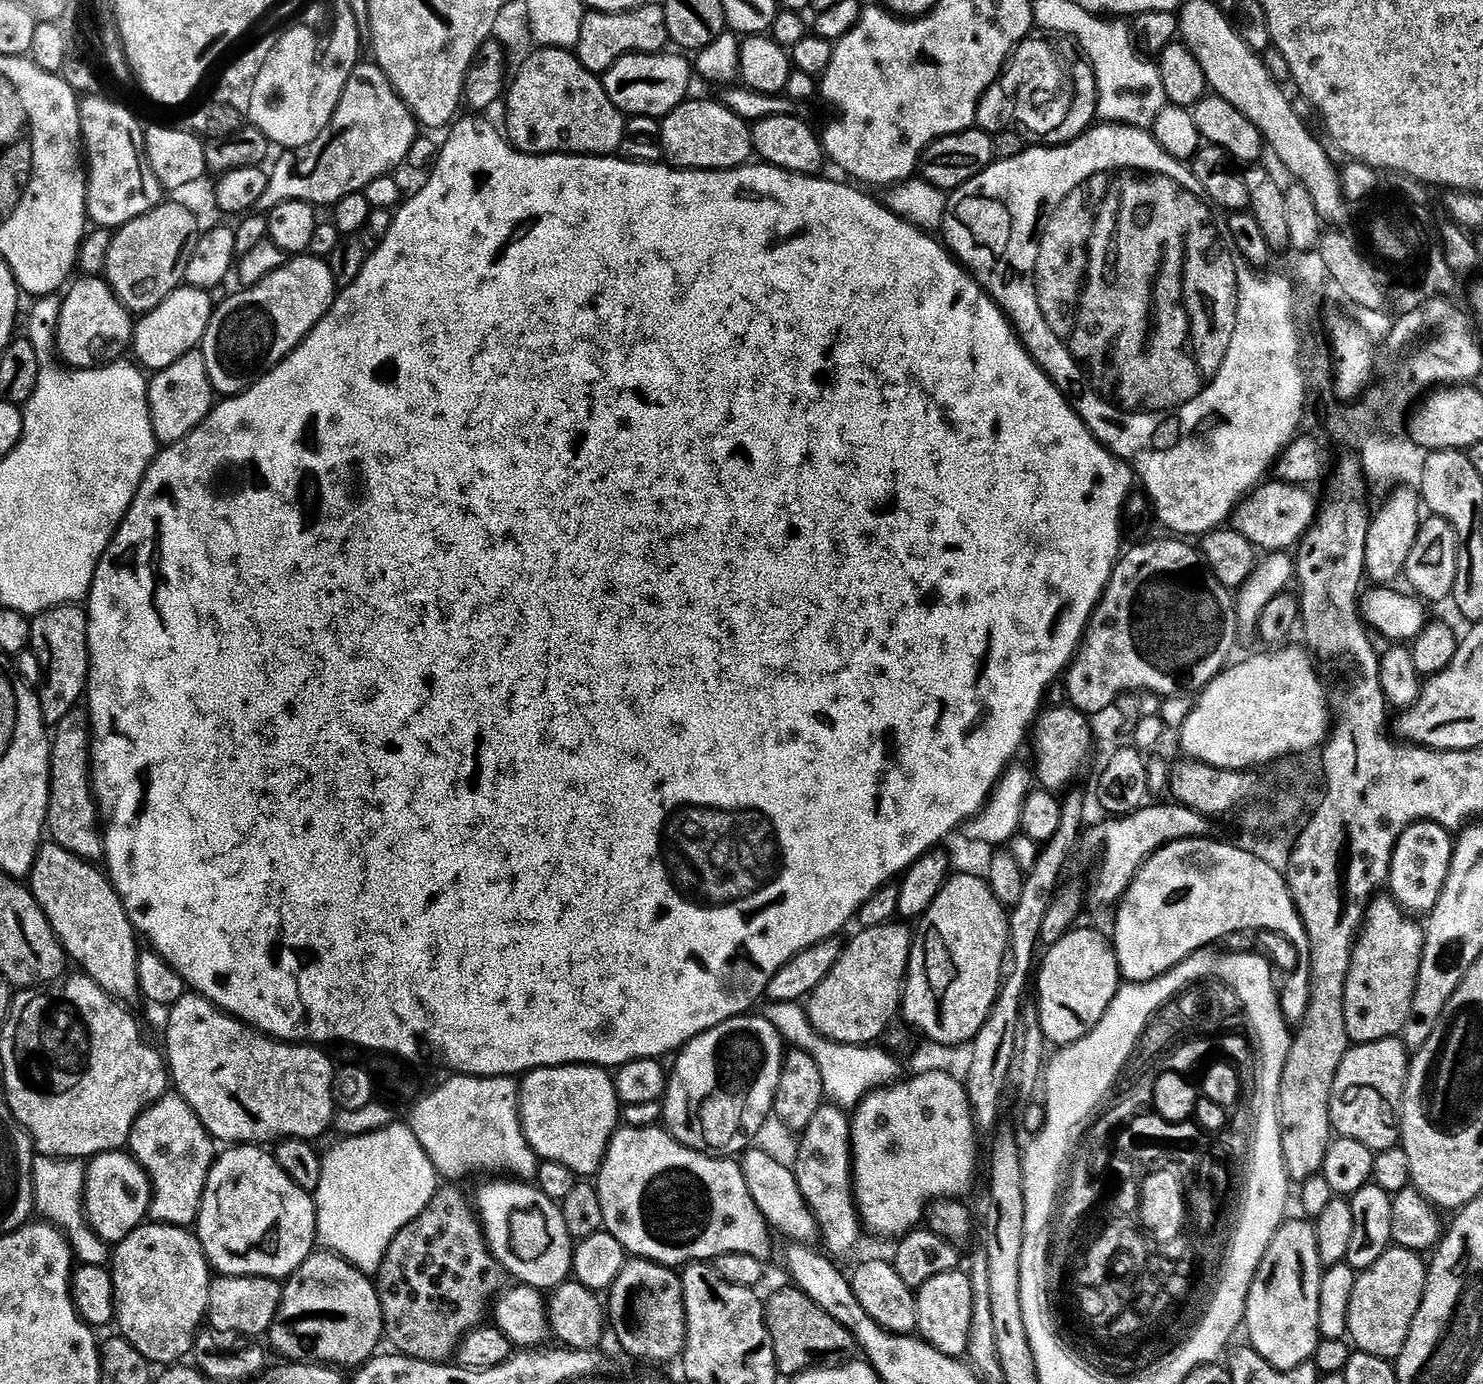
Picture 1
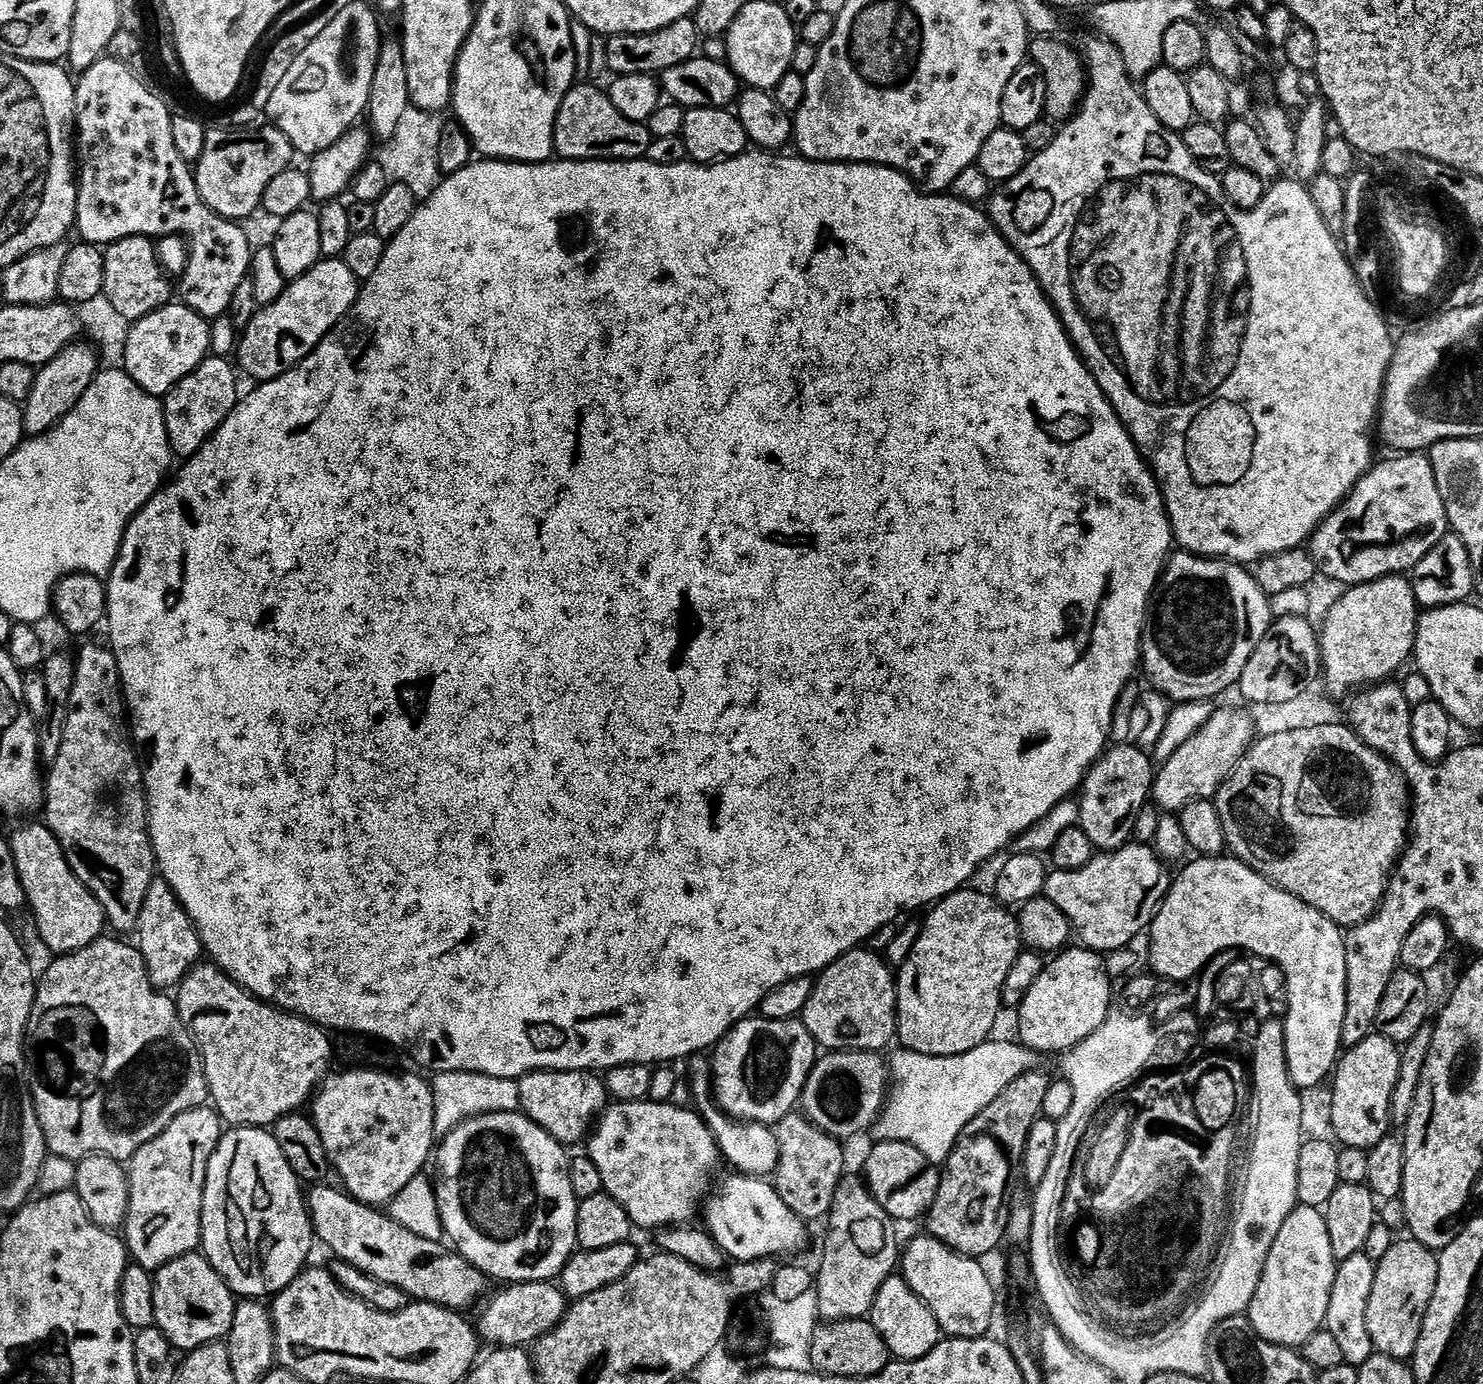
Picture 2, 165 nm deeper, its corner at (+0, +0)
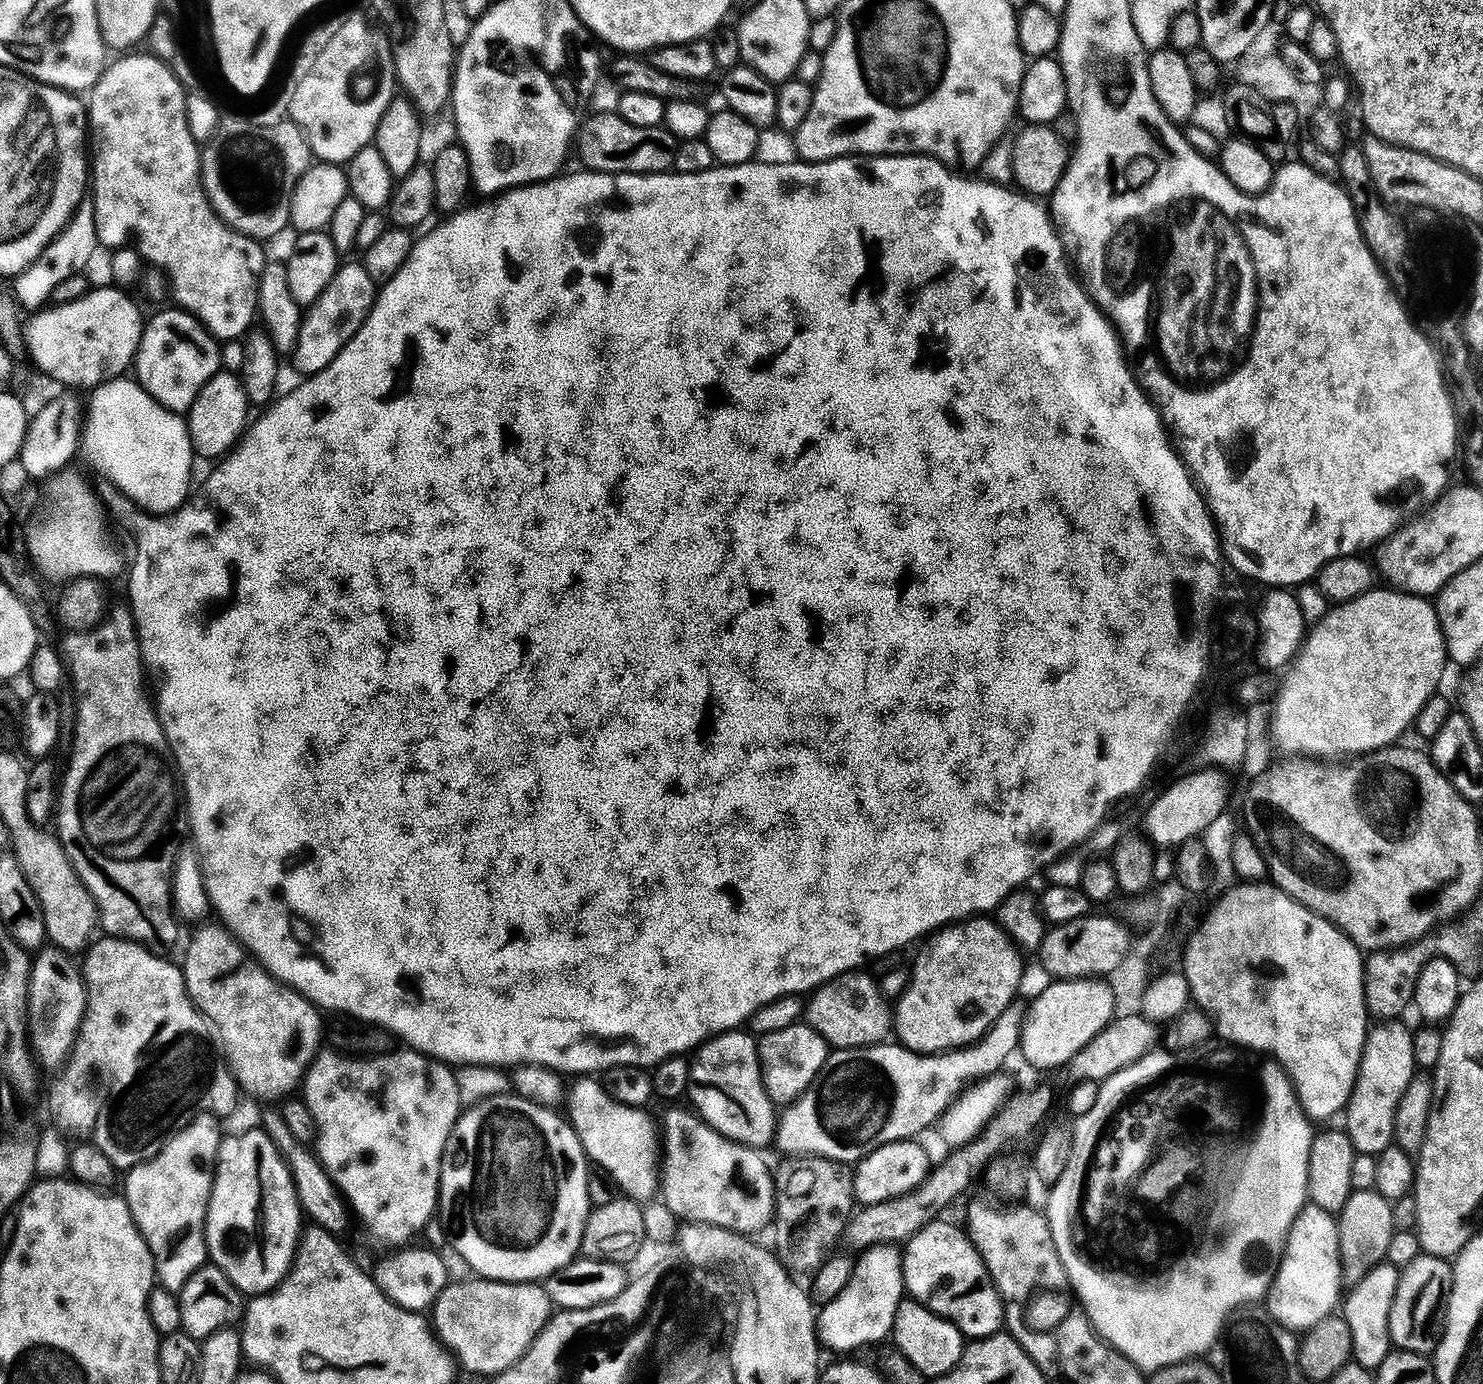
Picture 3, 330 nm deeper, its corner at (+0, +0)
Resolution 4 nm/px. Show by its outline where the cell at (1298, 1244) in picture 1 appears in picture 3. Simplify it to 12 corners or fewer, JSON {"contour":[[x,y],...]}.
{"contour":[[1309,1202],[1266,1297],[1303,1334],[1341,1307],[1340,1225]]}

